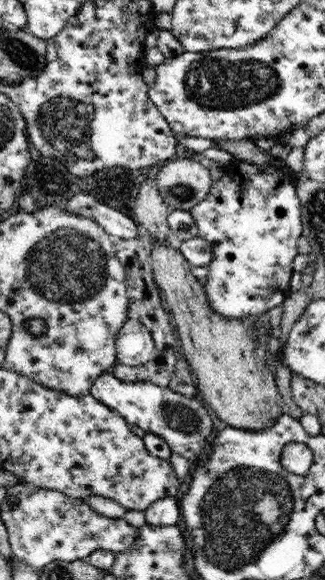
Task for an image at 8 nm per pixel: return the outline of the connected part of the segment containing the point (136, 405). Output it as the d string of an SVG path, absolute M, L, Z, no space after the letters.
M104 373L96 379L91 393L106 407L124 417L128 424L136 424L146 433L156 433L168 444L171 452L180 454L188 462L200 460L204 448L208 448L208 440L214 432L214 414L203 401L188 398L170 387L161 387L149 380L124 381L110 373Z

